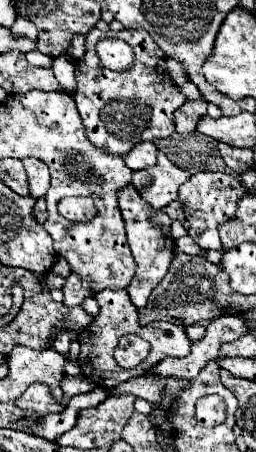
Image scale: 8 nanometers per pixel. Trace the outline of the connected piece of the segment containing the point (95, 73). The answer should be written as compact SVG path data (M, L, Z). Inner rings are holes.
M92 28L86 34L86 54L76 60L76 82L78 90L74 94L74 100L78 104L88 140L96 148L120 156L128 154L128 150L132 150L136 142L168 138L174 132L172 112L186 102L186 96L180 94L166 70L166 58L162 50L144 30L100 32L98 28ZM102 38L122 38L132 46L136 58L134 66L128 72L118 74L100 64L94 46Z

